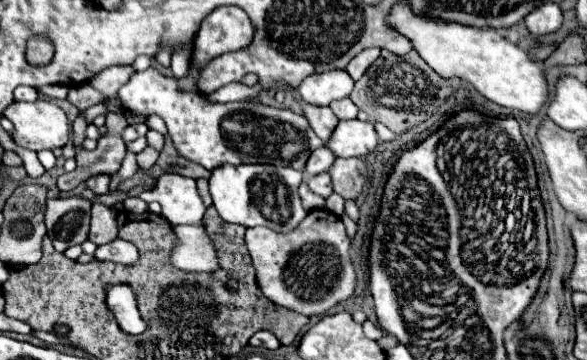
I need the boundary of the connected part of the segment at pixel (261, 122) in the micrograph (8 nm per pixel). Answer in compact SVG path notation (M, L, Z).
M190 65L186 79L166 77L158 69L146 69L134 73L132 79L118 91L128 111L138 111L142 115L162 115L168 134L184 159L200 163L210 171L224 163L290 165L292 169L304 171L310 153L324 145L324 141L310 129L306 117L292 111L248 101L208 103L196 87L198 71L194 69L196 67Z

